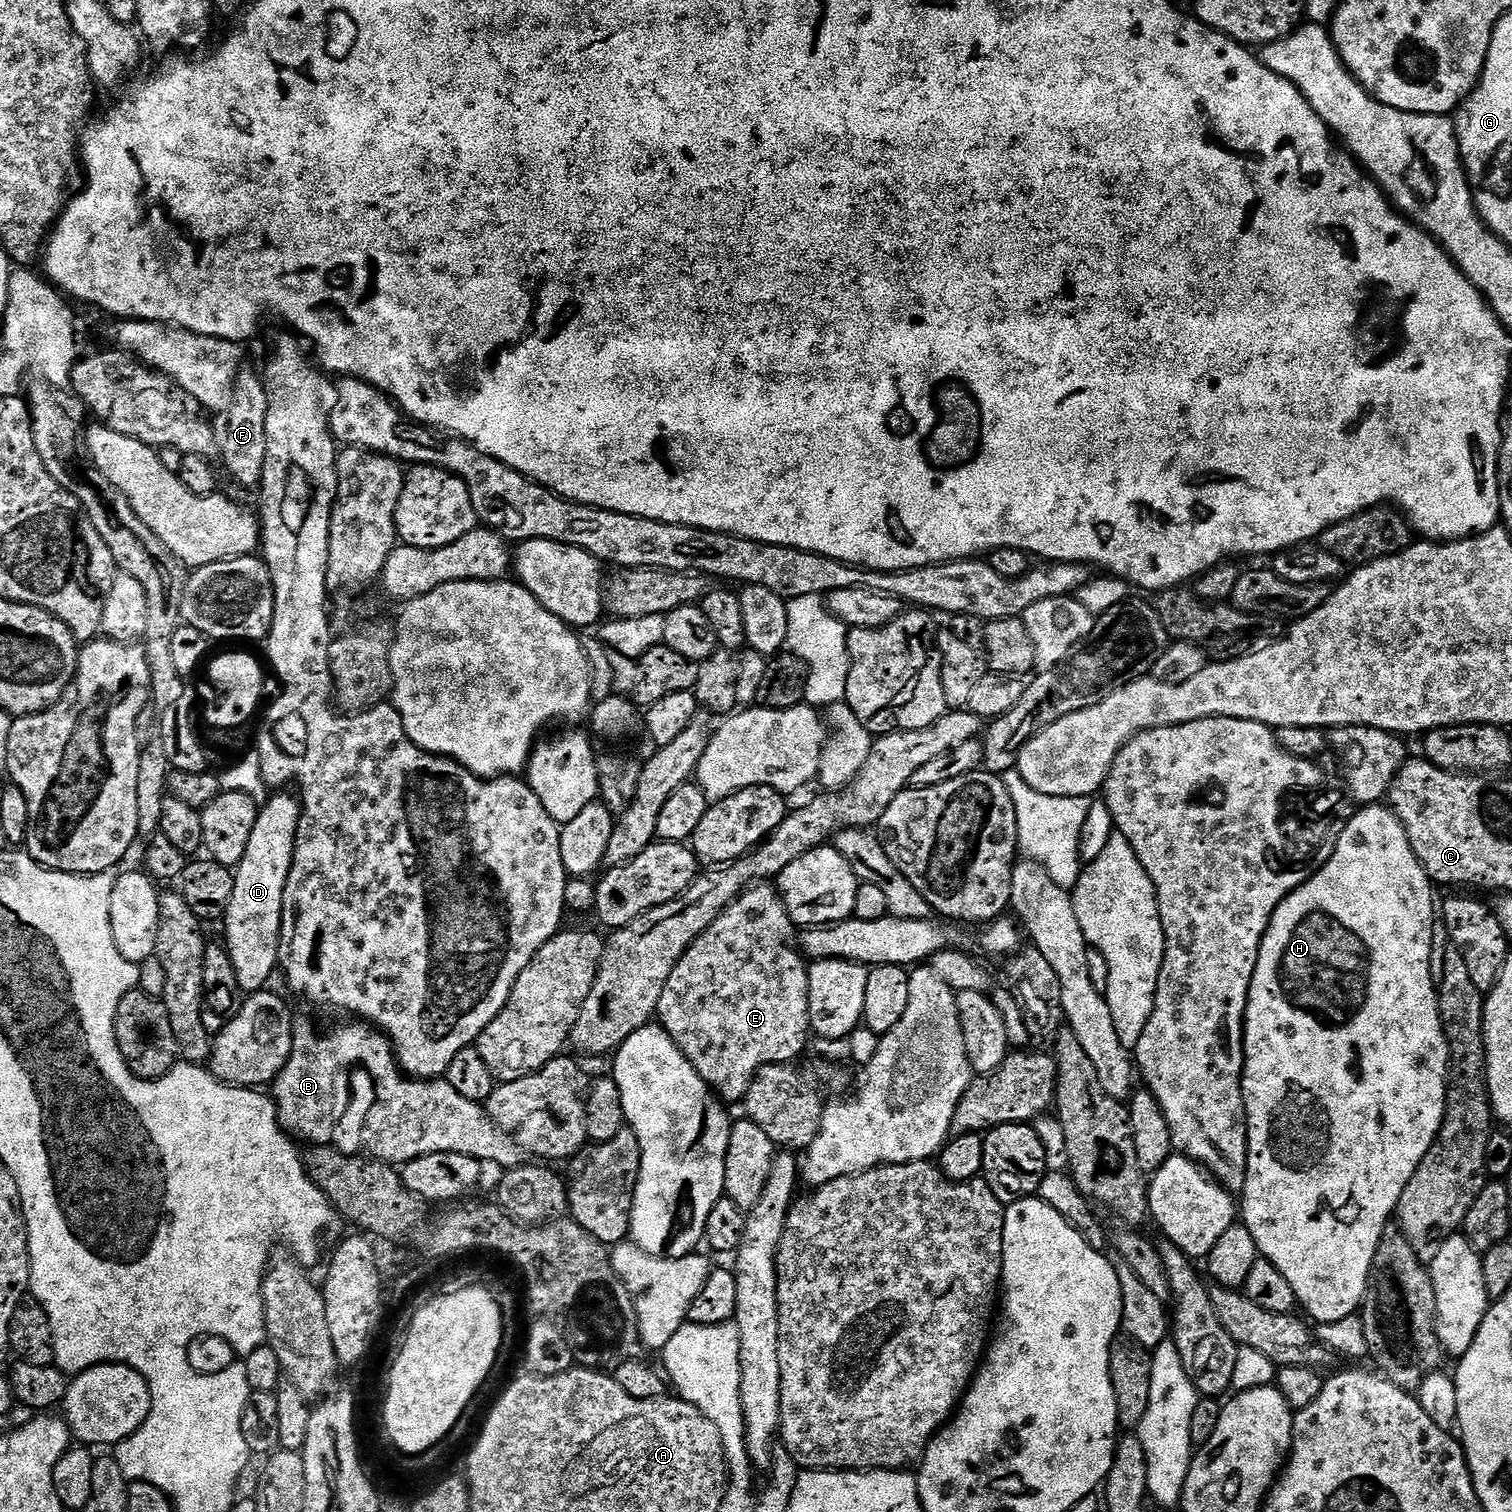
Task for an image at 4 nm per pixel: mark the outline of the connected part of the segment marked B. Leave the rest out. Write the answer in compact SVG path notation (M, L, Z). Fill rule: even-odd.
M293 1019L292 1022L292 1049L290 1058L286 1066L276 1075L276 1079L270 1085L270 1095L276 1102L276 1118L280 1121L281 1128L285 1133L293 1134L297 1132L300 1136L308 1136L308 1144L312 1146L331 1146L349 1154L363 1154L378 1160L386 1160L393 1166L403 1166L411 1162L414 1158L422 1158L426 1154L438 1154L439 1152L453 1152L454 1154L466 1154L470 1158L483 1162L485 1165L497 1164L500 1170L517 1168L525 1163L526 1153L522 1146L510 1134L506 1134L496 1125L486 1111L483 1103L462 1098L454 1086L448 1084L447 1079L437 1078L435 1080L417 1080L405 1074L400 1065L396 1063L396 1053L392 1050L392 1042L380 1031L379 1028L367 1022L348 1022L341 1028L336 1028L333 1032L328 1032L325 1036L320 1036L320 1032L308 1020Z

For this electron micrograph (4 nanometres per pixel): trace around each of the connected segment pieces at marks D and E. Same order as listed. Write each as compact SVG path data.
M288 790L277 791L259 805L246 854L242 854L242 862L234 869L234 894L222 921L222 940L230 954L230 962L234 962L238 986L242 986L245 994L267 989L268 979L278 972L282 898L286 878L290 878L300 821L299 799L290 793Z
M768 882L751 885L685 950L682 958L674 966L670 978L666 978L666 986L662 990L662 998L656 1007L658 1023L678 1046L678 1050L682 1050L682 1054L691 1062L694 1070L708 1083L708 1087L712 1089L713 1093L721 1101L743 1101L744 1095L748 1093L752 1085L752 1079L756 1077L760 1068L764 1068L768 1064L792 1064L803 1054L804 1047L808 1044L808 1036L810 1037L809 961L794 947L792 932L794 933L794 925L788 916L784 899L780 897L779 891Z

